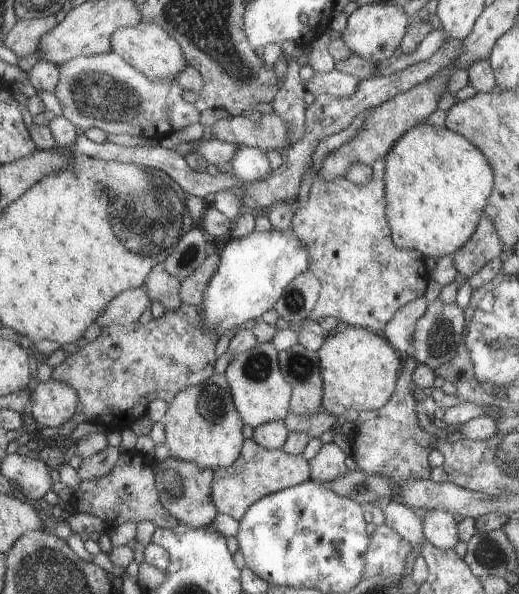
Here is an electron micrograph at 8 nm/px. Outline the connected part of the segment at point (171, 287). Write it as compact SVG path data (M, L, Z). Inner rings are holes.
M159 263L142 286L148 295L158 301L169 312L175 312L183 304L180 295L182 282L166 272L164 264Z

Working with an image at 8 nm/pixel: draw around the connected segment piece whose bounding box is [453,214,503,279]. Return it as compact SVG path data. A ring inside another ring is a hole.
M485 216L468 243L453 255L456 271L466 279L482 270L493 258L502 257L503 245L496 228Z

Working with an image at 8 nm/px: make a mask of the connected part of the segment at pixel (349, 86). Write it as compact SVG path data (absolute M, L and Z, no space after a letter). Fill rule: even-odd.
M334 69L327 74L316 72L305 88L314 96L325 93L334 97L348 97L356 92L359 82L360 80L356 76Z

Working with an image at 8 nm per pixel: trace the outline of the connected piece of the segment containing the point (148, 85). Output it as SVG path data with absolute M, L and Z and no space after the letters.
M115 51L102 55L79 55L57 66L60 72L56 89L53 93L60 101L62 116L74 127L86 131L98 128L106 134L128 134L142 136L142 138L162 140L168 134L181 130L188 125L201 122L201 112L194 104L185 102L182 98L184 88L174 79L152 81L144 77L134 66L127 64Z

